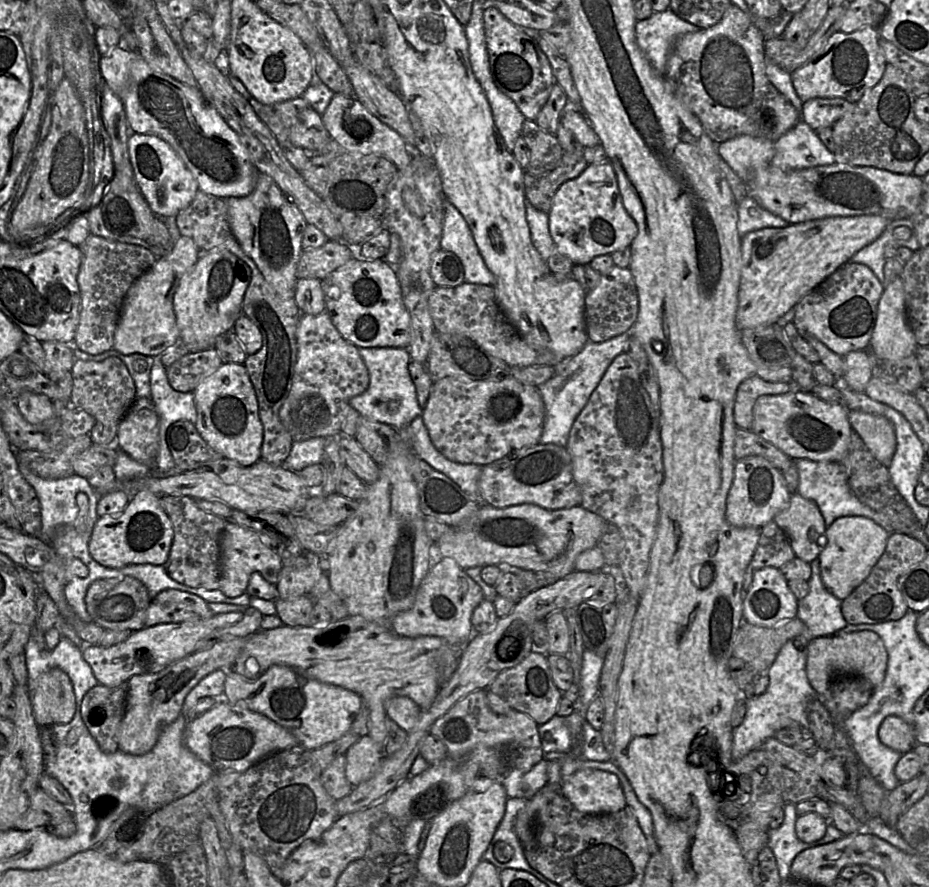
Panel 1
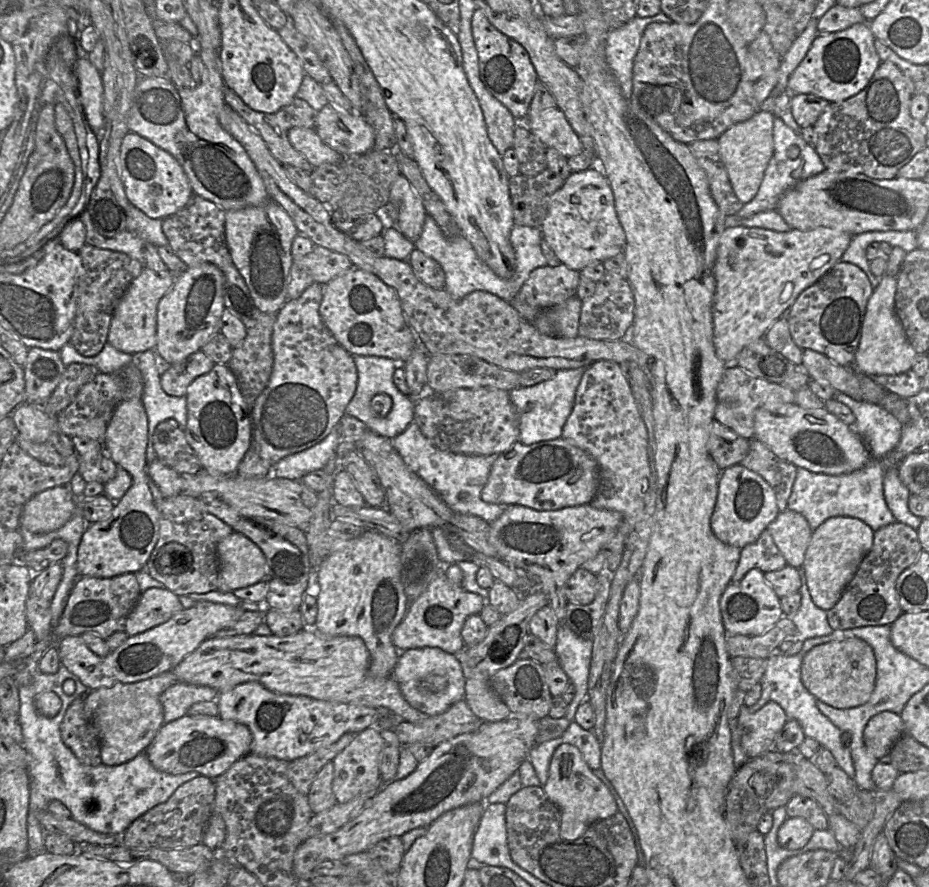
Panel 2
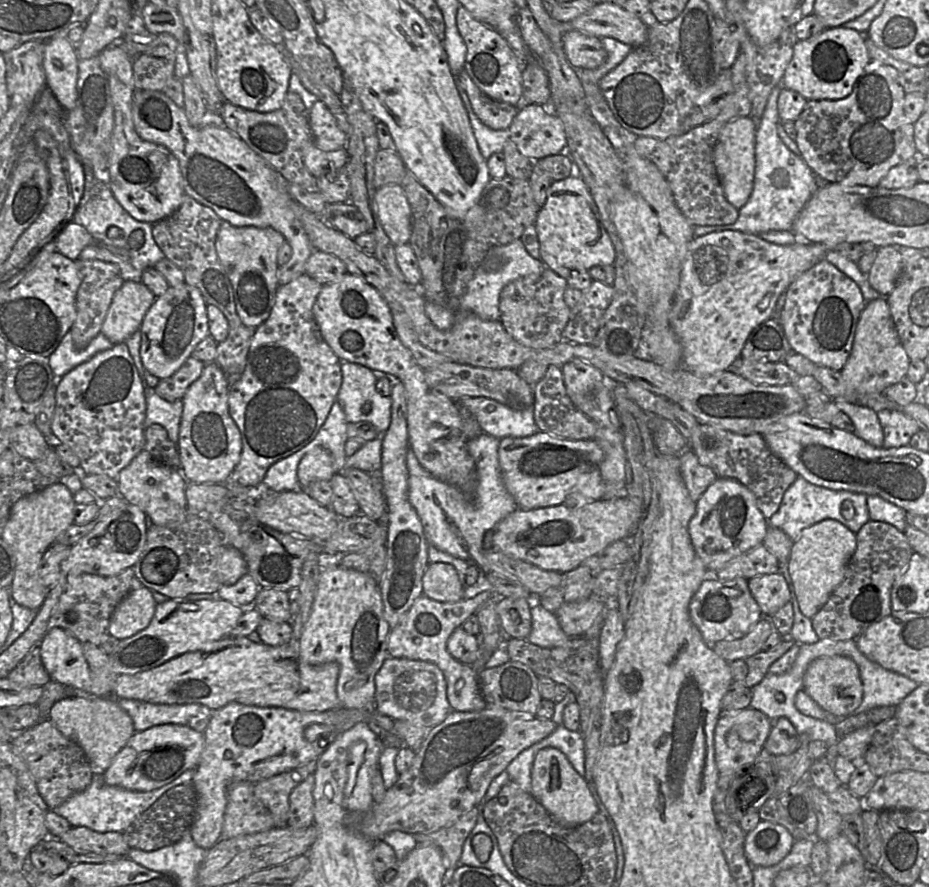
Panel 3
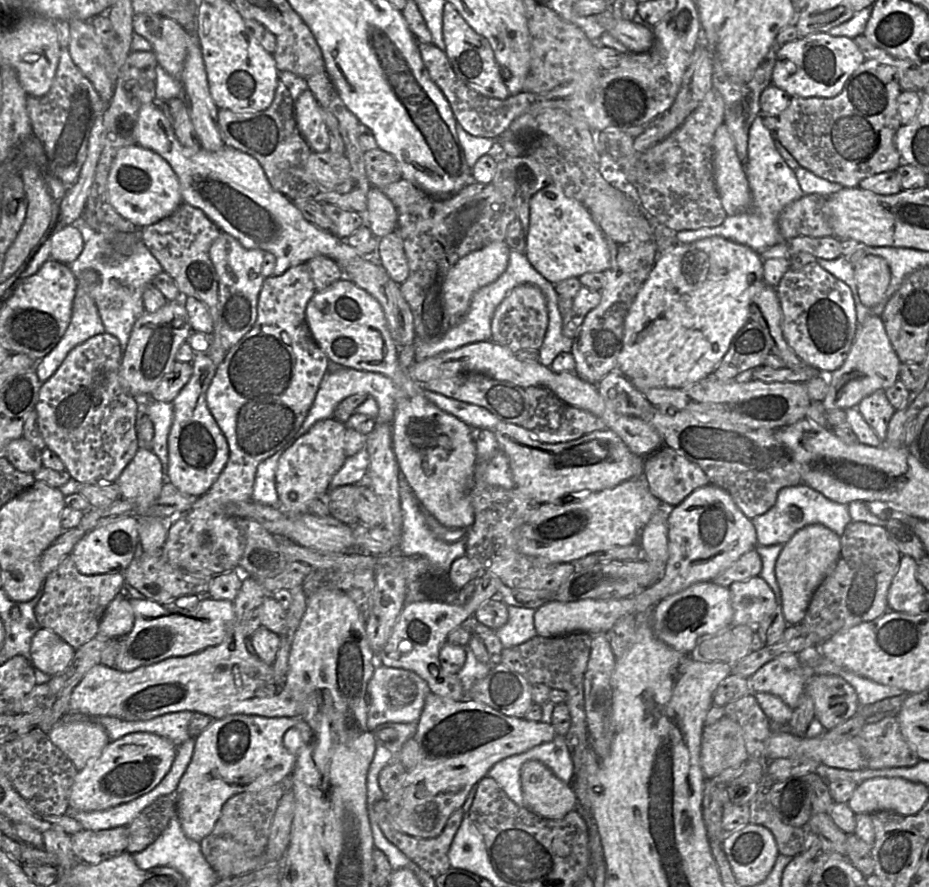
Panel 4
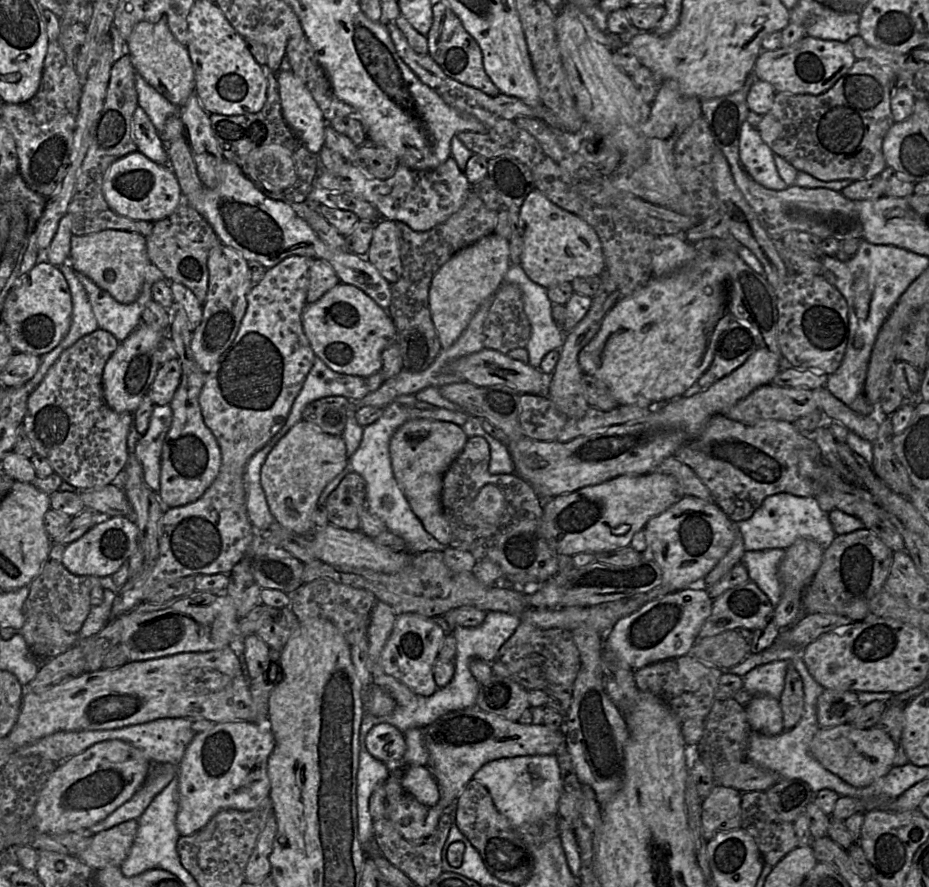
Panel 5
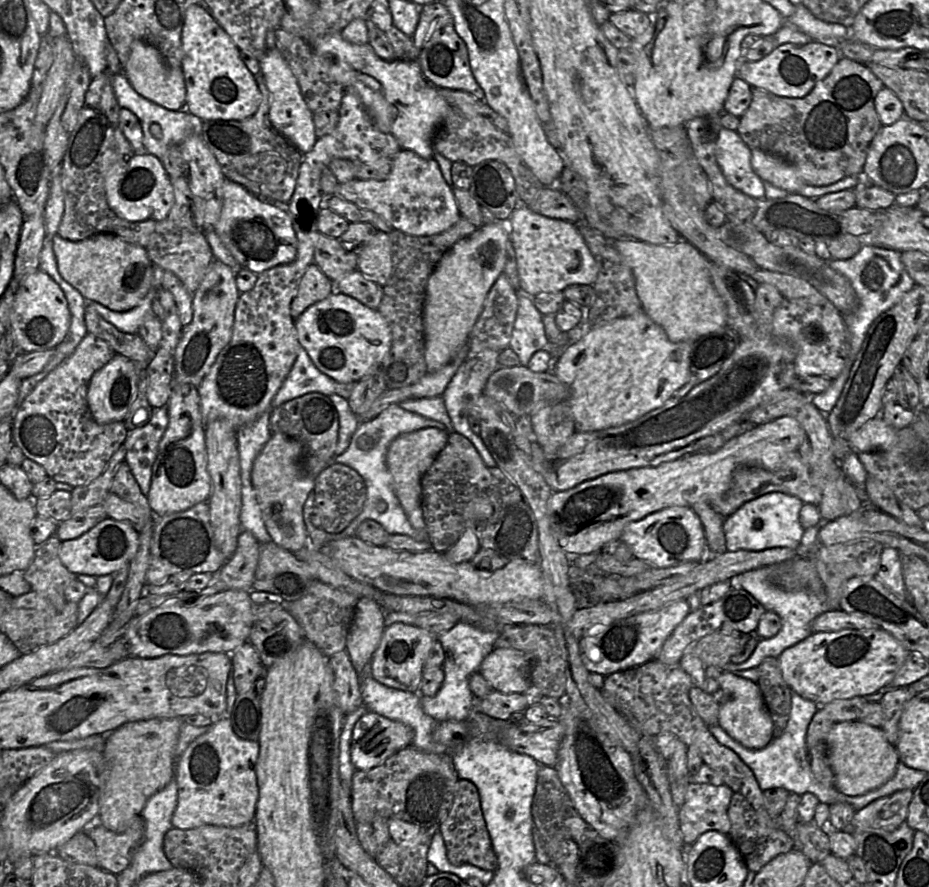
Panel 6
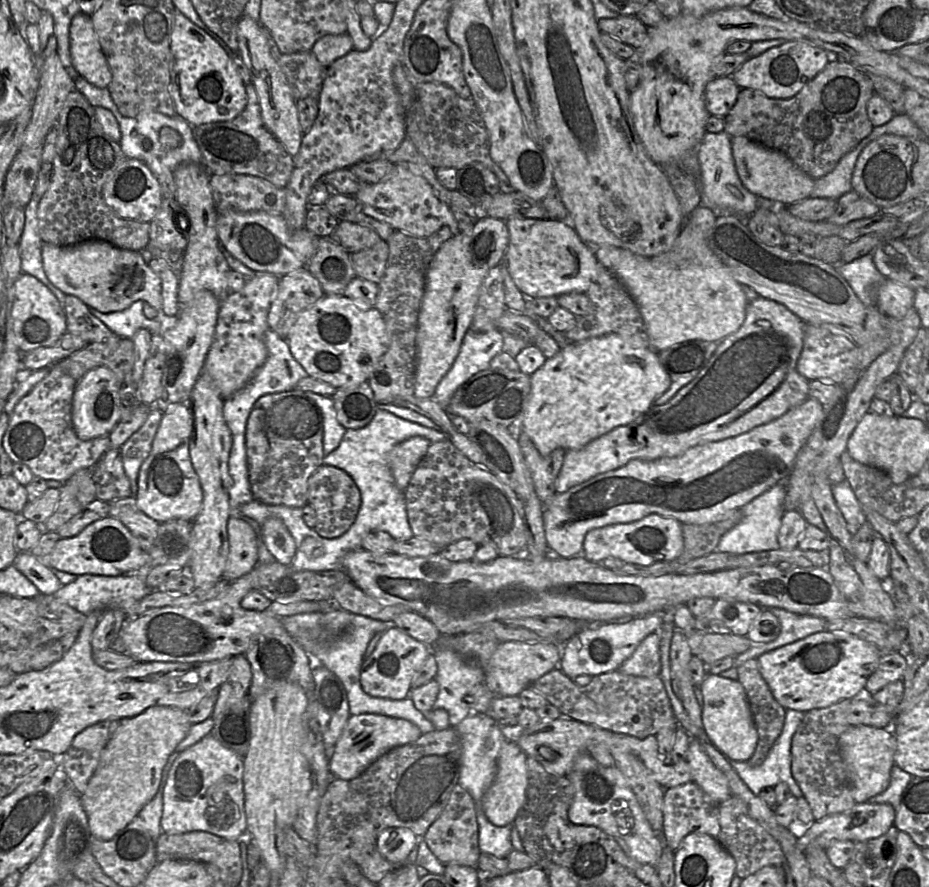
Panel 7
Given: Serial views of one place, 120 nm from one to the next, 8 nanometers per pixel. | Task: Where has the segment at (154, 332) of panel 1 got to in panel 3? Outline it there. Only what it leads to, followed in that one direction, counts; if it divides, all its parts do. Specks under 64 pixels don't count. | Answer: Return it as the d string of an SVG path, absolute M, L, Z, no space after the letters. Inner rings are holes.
M125 281L113 296L101 332L113 344L125 343L140 330L155 295L141 281Z

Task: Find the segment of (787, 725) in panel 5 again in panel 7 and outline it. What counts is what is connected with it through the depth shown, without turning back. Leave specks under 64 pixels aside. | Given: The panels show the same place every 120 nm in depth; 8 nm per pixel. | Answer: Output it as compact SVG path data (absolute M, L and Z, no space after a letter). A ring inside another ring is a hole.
M751 659L737 668L738 681L745 689L758 732L758 742L752 757L746 761L752 767L760 766L780 736L786 709L775 699L761 675L757 659Z

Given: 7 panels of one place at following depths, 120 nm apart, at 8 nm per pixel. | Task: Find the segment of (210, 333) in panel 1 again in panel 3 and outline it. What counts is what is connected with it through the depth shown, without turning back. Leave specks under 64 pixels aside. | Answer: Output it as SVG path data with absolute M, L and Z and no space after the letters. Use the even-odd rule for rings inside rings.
M185 282L177 287L168 286L166 292L155 299L145 314L139 331L141 333L140 357L147 372L160 380L173 375L191 356L196 346L209 336L207 304L200 290Z

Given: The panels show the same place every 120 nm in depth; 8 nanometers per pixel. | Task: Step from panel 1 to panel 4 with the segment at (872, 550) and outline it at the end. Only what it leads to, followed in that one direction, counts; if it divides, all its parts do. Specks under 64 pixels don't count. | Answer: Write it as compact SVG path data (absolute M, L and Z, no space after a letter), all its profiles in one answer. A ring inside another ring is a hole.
M820 524L798 530L783 545L775 564L775 576L781 592L780 606L788 625L796 625L803 621L813 593L834 569L840 550L840 536Z

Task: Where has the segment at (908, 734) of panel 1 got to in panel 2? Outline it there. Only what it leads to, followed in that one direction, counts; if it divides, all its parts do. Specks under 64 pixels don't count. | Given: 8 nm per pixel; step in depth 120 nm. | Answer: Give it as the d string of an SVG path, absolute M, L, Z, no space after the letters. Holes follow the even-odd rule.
M881 712L873 716L864 729L864 743L871 755L878 760L888 755L894 743L906 733L900 715Z

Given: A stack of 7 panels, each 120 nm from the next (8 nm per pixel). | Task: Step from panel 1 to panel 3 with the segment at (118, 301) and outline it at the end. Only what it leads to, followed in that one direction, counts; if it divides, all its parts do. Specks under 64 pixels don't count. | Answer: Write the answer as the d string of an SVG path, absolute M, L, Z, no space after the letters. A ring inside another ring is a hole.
M98 259L74 261L79 270L81 283L76 295L76 319L71 334L76 348L82 350L101 332L113 296L125 281L117 264Z

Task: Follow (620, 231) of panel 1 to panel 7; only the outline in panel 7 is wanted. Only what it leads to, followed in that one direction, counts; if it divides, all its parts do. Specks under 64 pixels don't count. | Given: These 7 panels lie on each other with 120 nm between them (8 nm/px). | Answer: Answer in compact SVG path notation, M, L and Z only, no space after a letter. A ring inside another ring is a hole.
M511 217L505 221L509 242L503 263L515 285L528 298L586 293L598 274L593 247L586 244L571 223L548 218Z

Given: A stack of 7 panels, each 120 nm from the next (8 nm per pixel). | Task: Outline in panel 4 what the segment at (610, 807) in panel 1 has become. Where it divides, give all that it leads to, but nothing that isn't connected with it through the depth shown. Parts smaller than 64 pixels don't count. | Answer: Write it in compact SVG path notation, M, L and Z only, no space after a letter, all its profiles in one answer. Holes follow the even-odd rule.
M538 760L523 765L521 788L525 806L542 817L561 819L578 807L572 784L563 782Z

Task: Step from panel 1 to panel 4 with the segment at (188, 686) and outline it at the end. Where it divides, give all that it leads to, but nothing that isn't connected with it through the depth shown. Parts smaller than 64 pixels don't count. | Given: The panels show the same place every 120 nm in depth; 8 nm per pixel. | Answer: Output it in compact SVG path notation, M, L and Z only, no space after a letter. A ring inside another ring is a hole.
M69 712L61 721L49 730L49 739L80 771L100 756L110 740L103 726L82 714Z

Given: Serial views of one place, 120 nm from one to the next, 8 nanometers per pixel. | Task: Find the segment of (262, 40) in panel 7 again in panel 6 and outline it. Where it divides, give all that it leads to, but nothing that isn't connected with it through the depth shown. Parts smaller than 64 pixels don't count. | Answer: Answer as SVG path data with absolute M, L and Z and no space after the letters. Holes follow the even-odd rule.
M276 48L267 49L259 60L261 73L269 91L269 120L273 128L288 139L300 152L309 152L318 139L313 122L313 112L308 108L296 77Z

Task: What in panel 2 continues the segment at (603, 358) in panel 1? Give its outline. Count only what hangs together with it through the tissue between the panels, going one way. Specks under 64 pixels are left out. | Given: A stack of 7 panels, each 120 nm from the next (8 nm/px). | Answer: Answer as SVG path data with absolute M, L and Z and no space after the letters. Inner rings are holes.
M584 369L559 370L551 379L530 387L518 387L510 391L510 400L519 417L520 443L531 445L562 437L562 430L573 410L576 389Z

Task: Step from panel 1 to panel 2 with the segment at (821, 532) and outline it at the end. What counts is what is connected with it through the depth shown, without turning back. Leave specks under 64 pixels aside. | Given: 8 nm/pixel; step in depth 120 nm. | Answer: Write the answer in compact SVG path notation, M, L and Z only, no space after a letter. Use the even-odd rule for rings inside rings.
M786 509L778 514L766 530L784 556L787 565L799 569L813 533L805 517Z

